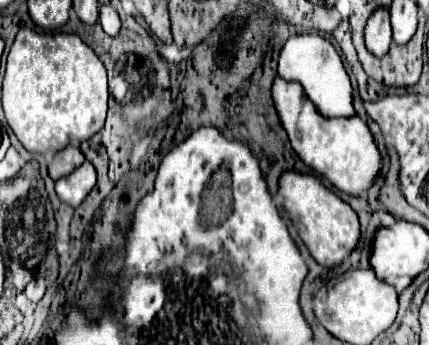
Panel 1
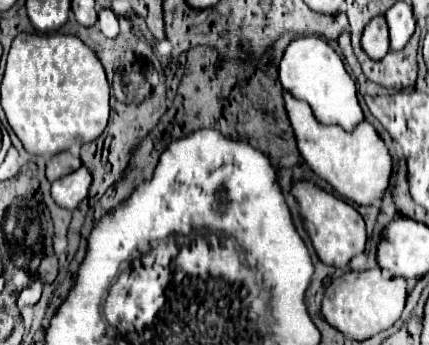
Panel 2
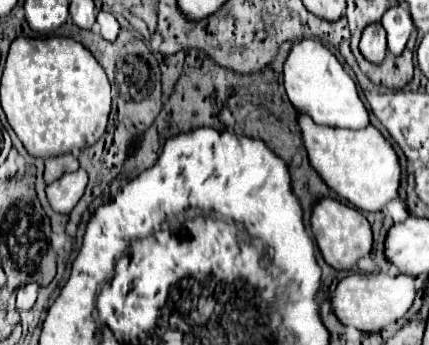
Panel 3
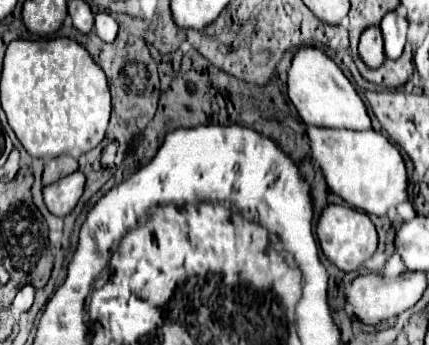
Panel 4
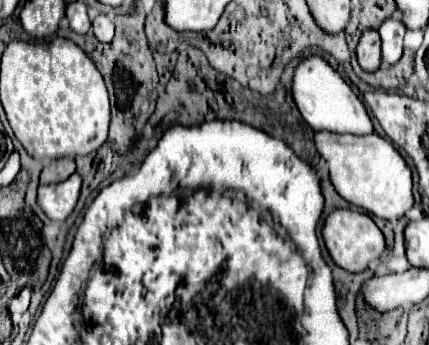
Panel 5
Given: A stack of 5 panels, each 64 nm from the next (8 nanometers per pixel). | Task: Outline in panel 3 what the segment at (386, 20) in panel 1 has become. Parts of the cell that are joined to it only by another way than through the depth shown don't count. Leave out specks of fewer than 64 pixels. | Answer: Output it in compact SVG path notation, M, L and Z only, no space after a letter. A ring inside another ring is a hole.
M380 22L368 26L362 32L360 52L372 64L380 64L384 60L384 54L386 54L386 32L384 32Z

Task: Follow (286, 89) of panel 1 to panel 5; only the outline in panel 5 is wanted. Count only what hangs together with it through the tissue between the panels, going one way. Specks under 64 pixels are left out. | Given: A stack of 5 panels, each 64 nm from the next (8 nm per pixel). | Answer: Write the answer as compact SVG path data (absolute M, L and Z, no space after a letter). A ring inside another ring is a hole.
M316 132L316 148L330 168L330 180L336 192L350 204L390 222L400 220L412 206L412 172L398 150L378 134L354 136Z

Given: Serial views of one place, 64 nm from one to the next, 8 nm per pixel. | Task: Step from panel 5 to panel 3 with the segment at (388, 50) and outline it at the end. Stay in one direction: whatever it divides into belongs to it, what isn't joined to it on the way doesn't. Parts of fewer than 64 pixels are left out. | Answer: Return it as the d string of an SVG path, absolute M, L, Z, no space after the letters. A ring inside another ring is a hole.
M406 6L390 8L382 16L382 26L388 34L388 50L394 56L400 56L408 42L410 32L412 32L412 18L410 18L410 12L406 10Z

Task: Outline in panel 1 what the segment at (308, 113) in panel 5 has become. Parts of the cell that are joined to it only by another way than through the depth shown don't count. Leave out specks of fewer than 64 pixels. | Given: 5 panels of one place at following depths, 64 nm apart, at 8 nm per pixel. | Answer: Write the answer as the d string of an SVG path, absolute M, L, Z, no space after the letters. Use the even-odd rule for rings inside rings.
M318 34L292 36L280 52L278 76L282 80L296 80L302 86L304 94L316 104L316 110L322 116L326 116L326 118L352 118L352 116L356 116L356 110L352 104L350 78L344 70L342 58L338 56L334 46L326 38L322 38Z

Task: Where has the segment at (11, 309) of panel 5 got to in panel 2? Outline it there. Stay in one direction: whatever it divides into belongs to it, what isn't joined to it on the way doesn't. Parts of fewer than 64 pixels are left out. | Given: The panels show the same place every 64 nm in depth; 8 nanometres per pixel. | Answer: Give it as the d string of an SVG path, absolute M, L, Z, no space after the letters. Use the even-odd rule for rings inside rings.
M36 279L20 292L20 300L27 305L35 305L42 294L43 283Z

